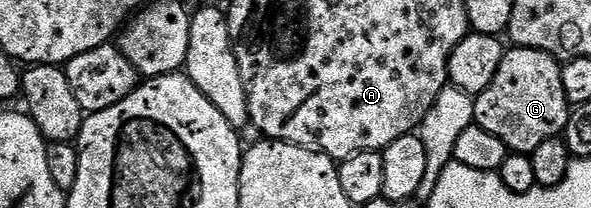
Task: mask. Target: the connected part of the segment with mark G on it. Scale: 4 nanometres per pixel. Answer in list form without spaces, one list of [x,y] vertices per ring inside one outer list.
[[[510,47],[503,52],[500,71],[496,71],[496,79],[483,93],[479,93],[474,100],[473,124],[484,127],[496,139],[506,144],[507,150],[515,153],[532,154],[540,143],[553,137],[562,137],[569,123],[572,106],[564,95],[564,79],[562,78],[562,65],[550,54],[542,50]]]

